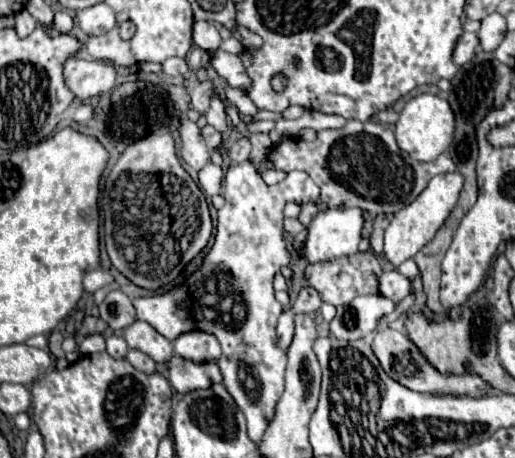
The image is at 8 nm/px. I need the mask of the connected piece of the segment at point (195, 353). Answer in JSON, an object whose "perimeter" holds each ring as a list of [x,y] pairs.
{"perimeter":[[[189,332],[189,334],[179,336],[173,342],[173,346],[175,346],[175,354],[195,364],[217,362],[221,358],[221,346],[213,334]]]}

